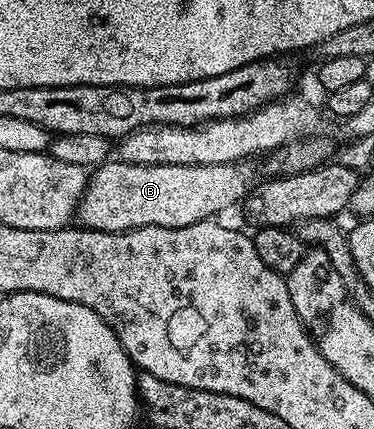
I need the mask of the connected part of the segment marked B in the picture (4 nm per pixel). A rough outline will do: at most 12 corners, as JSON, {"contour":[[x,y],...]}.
{"contour":[[246,163],[97,166],[83,228],[207,221],[252,189]]}

